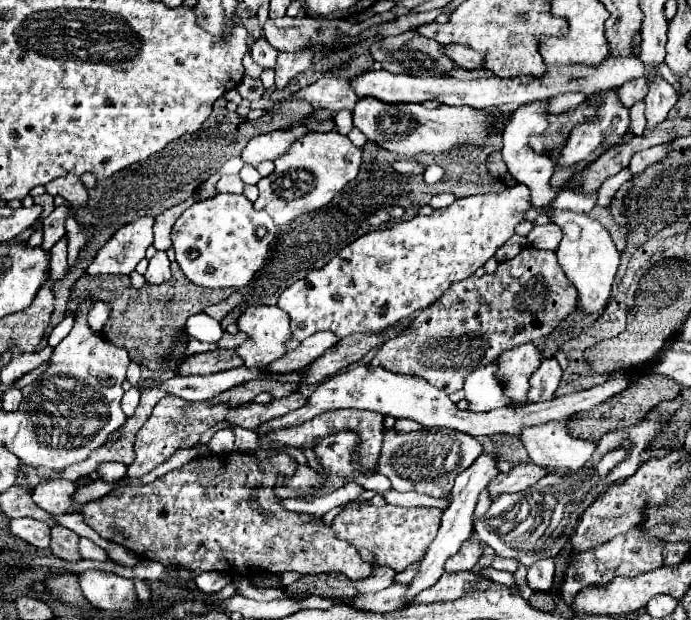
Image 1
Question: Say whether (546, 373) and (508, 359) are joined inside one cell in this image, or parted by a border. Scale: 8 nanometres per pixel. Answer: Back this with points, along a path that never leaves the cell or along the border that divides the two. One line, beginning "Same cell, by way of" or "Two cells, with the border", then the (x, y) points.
Two cells, with the border (528, 403), (526, 393), (530, 388), (529, 378), (538, 368), (538, 365), (541, 365), (542, 359)

